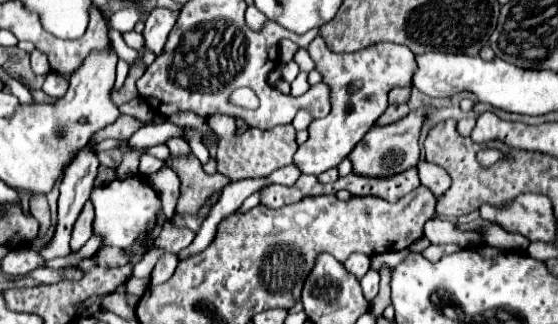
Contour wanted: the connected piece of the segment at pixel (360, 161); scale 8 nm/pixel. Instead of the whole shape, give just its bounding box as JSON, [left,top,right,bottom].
[349,106,433,176]

